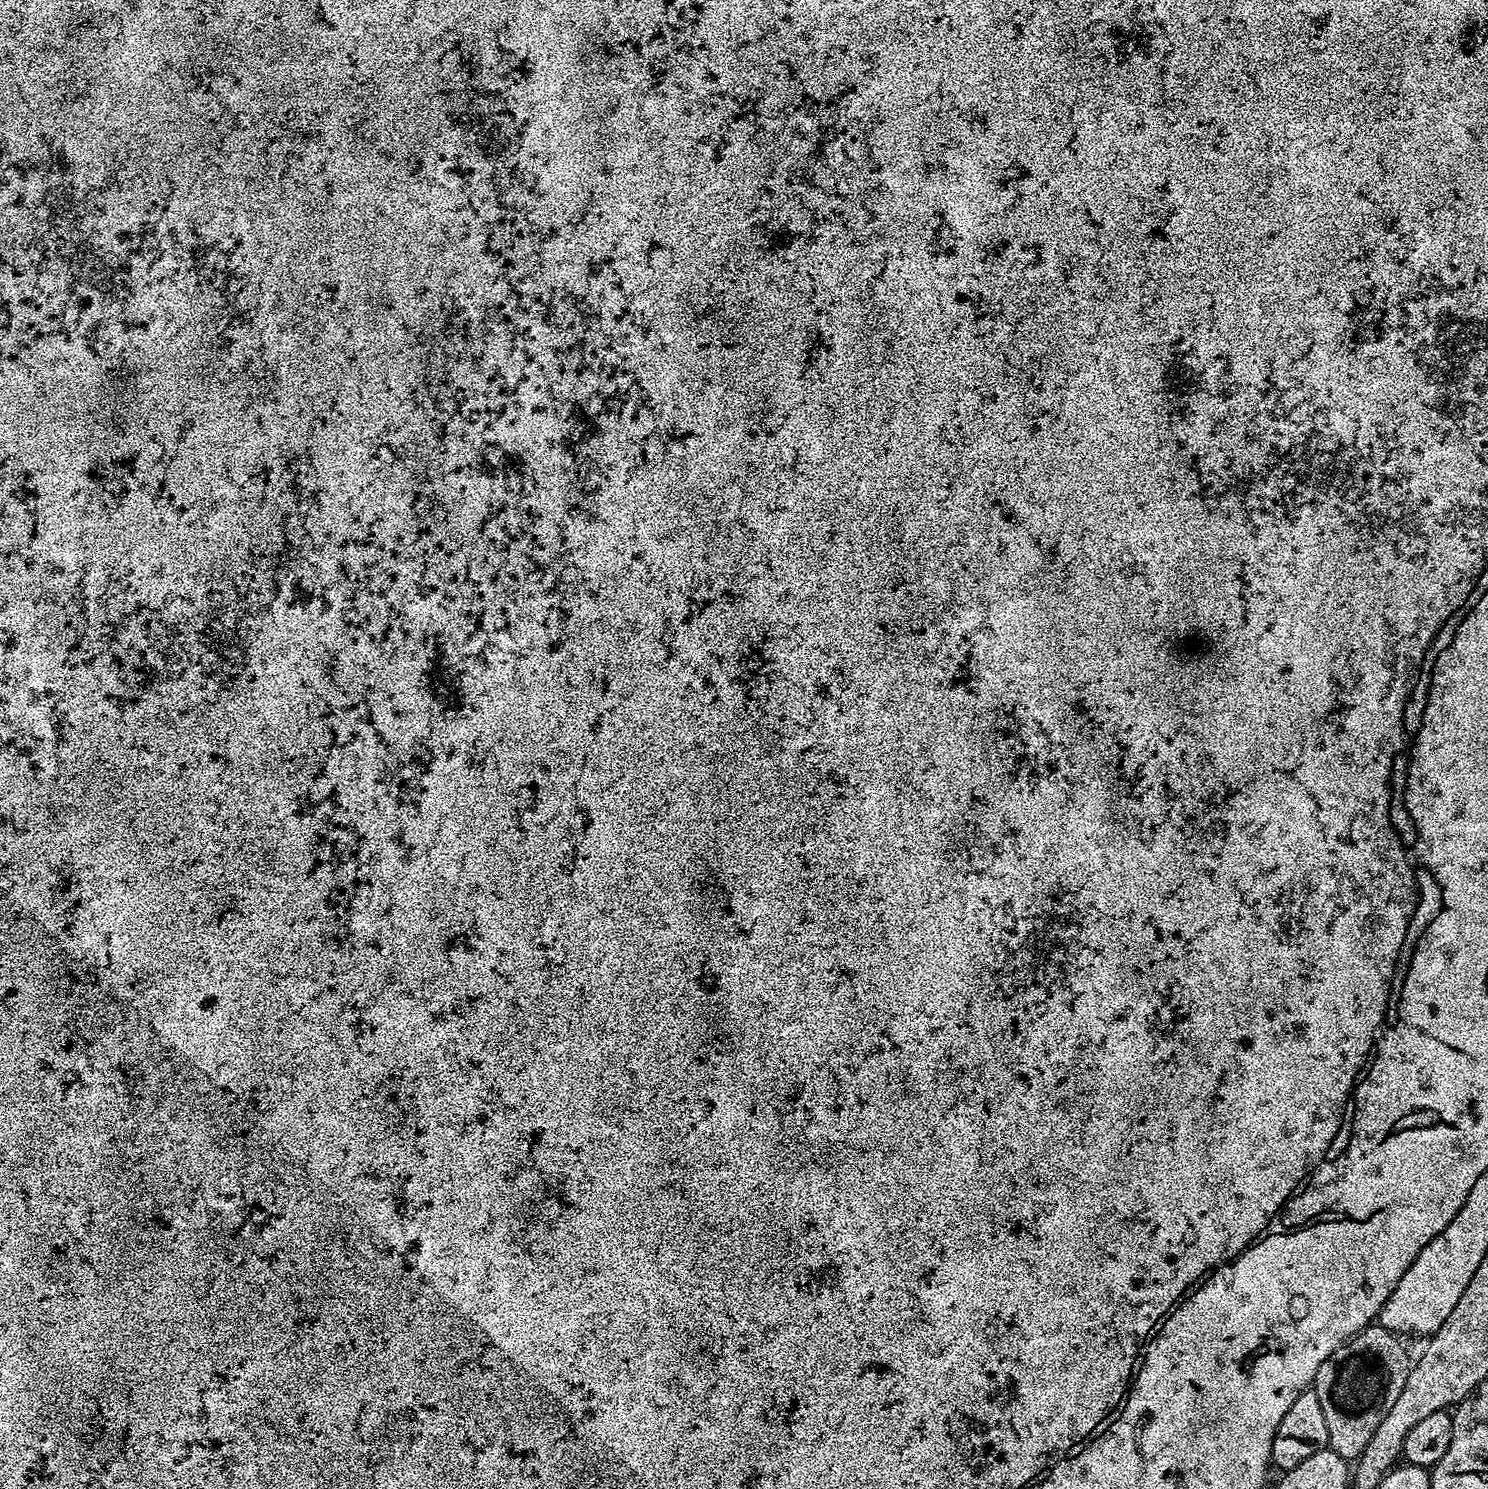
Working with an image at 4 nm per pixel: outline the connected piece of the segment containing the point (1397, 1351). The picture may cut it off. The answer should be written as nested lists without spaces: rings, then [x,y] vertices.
[[[1373,1322],[1318,1366],[1314,1390],[1326,1418],[1328,1447],[1346,1461],[1355,1462],[1366,1450],[1366,1442],[1374,1438],[1374,1430],[1390,1414],[1390,1406],[1394,1406],[1398,1394],[1402,1394],[1402,1386],[1406,1386],[1410,1356],[1408,1360],[1408,1352],[1400,1340],[1403,1339],[1397,1333]]]

